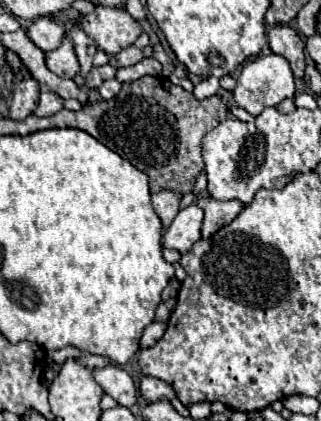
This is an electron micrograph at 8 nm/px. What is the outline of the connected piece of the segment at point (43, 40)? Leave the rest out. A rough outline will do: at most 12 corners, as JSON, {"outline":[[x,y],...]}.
{"outline":[[50,16],[38,18],[26,30],[44,52],[60,46],[64,24]]}

